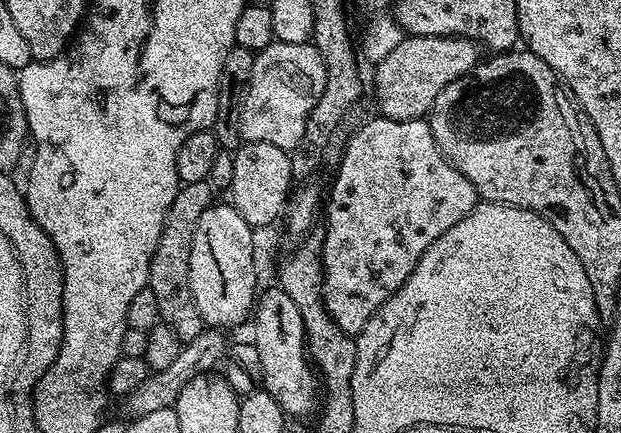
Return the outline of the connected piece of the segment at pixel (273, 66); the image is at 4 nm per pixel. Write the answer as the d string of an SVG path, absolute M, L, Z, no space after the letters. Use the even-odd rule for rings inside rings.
M274 40L253 57L253 73L249 79L249 87L245 89L245 95L241 101L242 137L246 141L271 142L271 146L279 146L286 150L296 149L304 141L307 118L311 110L315 110L315 102L319 102L323 94L326 78L327 70L323 66L323 58L312 42L300 44L299 42Z

